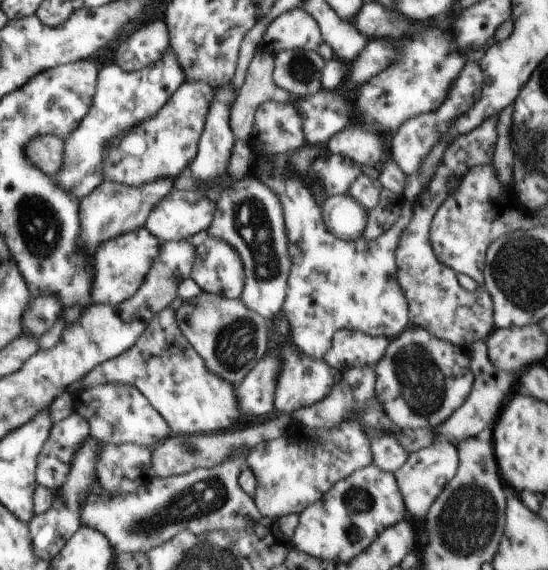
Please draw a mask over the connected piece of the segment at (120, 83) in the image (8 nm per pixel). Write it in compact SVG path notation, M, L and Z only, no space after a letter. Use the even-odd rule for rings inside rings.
M171 46L153 65L137 71L125 71L119 64L110 64L100 68L98 77L98 90L91 110L79 128L66 138L64 166L54 176L63 189L70 191L80 200L104 181L101 170L107 146L114 139L117 140L122 131L127 131L131 126L154 116L166 104L169 96L187 80Z

